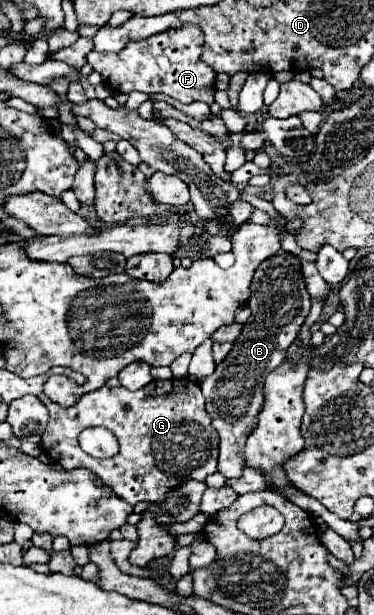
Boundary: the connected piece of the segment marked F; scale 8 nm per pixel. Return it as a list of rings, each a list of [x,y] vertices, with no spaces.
[[[182,25],[176,29],[168,29],[164,33],[152,35],[142,41],[128,43],[120,53],[100,53],[90,51],[86,61],[92,65],[96,73],[102,75],[104,83],[120,93],[162,93],[180,103],[214,101],[214,77],[216,73],[200,59],[204,45],[204,31],[198,25]]]

